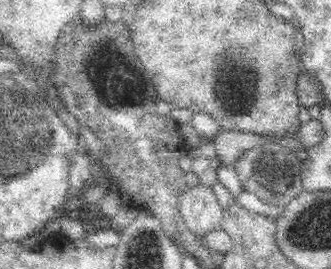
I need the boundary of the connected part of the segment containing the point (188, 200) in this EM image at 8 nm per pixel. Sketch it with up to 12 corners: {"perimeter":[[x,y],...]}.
{"perimeter":[[211,185],[187,187],[178,204],[202,237],[222,227],[224,210]]}

